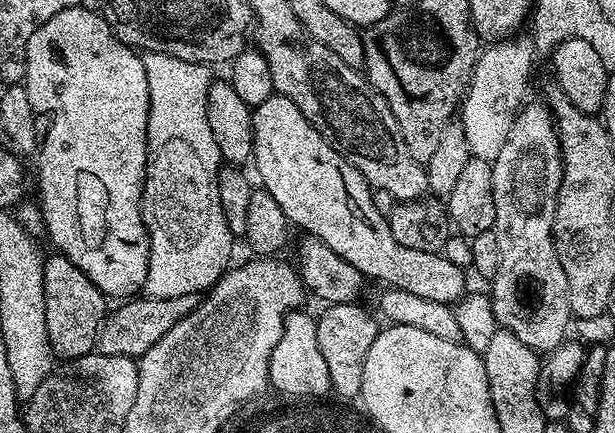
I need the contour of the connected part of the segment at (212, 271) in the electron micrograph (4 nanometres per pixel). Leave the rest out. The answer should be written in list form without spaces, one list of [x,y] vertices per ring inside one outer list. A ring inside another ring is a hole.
[[[145,53],[143,60],[146,68],[146,84],[150,84],[148,155],[146,156],[146,172],[144,173],[144,191],[140,201],[140,211],[144,217],[144,227],[148,230],[148,243],[150,244],[148,275],[143,293],[150,298],[177,298],[187,294],[200,294],[211,290],[212,285],[224,275],[225,270],[229,269],[228,257],[232,254],[232,242],[234,242],[234,235],[226,224],[226,216],[222,216],[222,200],[218,200],[218,172],[222,165],[222,159],[218,152],[218,144],[214,144],[214,132],[210,132],[210,120],[206,120],[206,96],[210,92],[210,84],[214,81],[214,74],[208,71],[211,69],[205,63],[178,60],[178,56]]]

